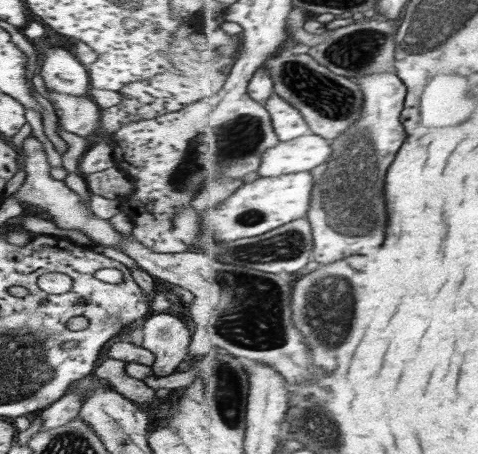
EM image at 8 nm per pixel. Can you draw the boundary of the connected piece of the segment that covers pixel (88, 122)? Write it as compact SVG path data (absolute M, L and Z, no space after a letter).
M49 91L57 117L57 129L85 138L99 126L100 109L91 100Z

